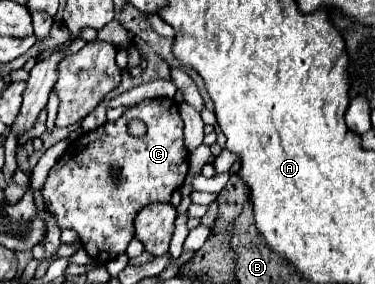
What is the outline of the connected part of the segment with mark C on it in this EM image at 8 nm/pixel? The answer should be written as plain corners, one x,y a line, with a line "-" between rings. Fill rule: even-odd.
146,99
134,109
126,111
118,121
104,123
102,127
90,133
82,133
72,141
72,145
66,149
60,161
50,169
48,179
40,189
46,211
50,211
56,217
60,229
78,231
86,253
98,263
108,263
110,259
122,255
134,237
134,217
138,215
138,211
150,203
170,203
172,193
180,189
186,179
188,151
184,147
182,129
184,123
178,113
176,101
-
132,119
140,119
146,123
144,137
138,139
128,133
128,123

